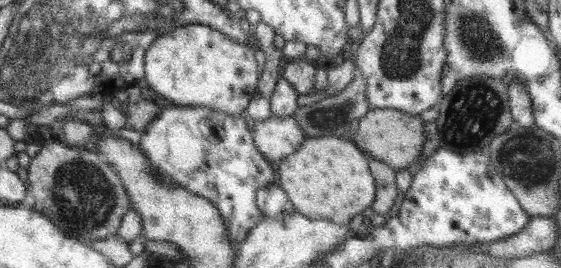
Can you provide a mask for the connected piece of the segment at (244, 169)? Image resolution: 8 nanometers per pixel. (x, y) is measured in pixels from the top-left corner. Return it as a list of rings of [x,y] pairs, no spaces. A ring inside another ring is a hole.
[[[175,106],[162,111],[141,132],[140,146],[157,175],[169,185],[179,185],[194,195],[201,195],[210,200],[220,211],[221,218],[228,224],[229,242],[233,247],[241,244],[252,233],[253,228],[264,217],[257,208],[256,195],[266,185],[274,181],[274,169],[268,165],[266,157],[256,151],[252,141],[253,133],[248,131],[246,119],[209,107]]]

